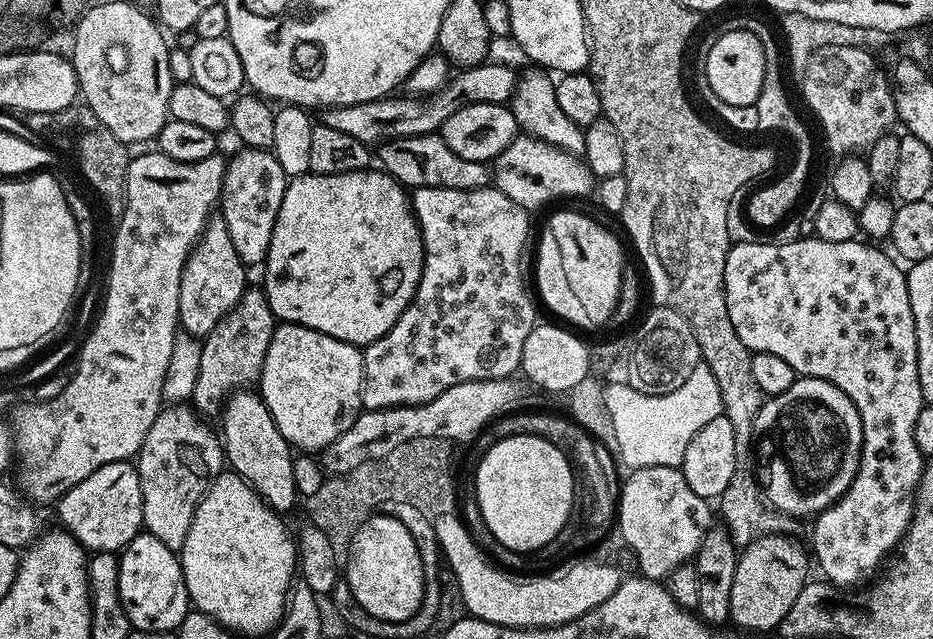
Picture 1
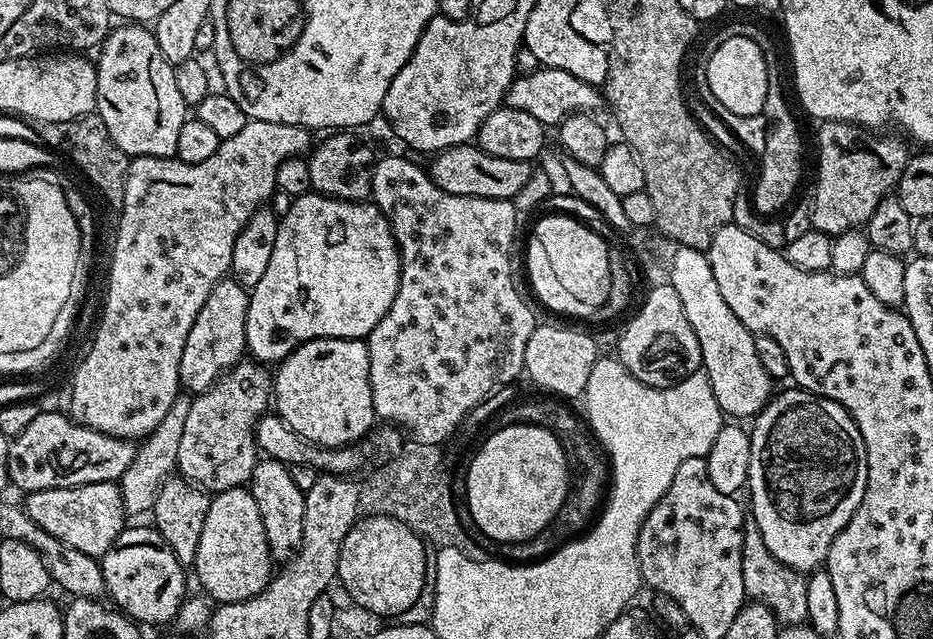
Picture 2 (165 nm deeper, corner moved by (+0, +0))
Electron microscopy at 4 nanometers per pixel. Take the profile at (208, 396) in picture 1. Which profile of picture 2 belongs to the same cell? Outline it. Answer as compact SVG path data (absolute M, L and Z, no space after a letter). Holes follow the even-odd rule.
M245 358L229 368L219 380L205 392L191 397L192 405L186 414L186 426L182 426L182 442L178 442L176 466L179 475L190 484L203 488L209 494L225 492L231 488L245 487L251 481L252 471L256 469L258 449L254 429L257 420L269 411L274 396L274 376L267 372L263 363Z

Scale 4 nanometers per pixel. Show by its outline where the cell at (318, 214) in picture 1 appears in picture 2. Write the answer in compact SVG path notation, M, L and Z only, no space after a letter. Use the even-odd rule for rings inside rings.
M309 191L295 197L292 205L279 217L278 238L274 238L274 250L270 253L270 263L266 266L266 274L258 281L258 286L251 289L248 302L248 329L246 330L246 348L260 362L279 362L292 353L297 344L305 340L321 340L322 338L338 338L339 340L364 340L382 322L382 318L390 310L394 298L400 289L400 249L388 225L387 218L380 213L375 202L357 202L355 200L335 200L333 196L322 196L318 192Z

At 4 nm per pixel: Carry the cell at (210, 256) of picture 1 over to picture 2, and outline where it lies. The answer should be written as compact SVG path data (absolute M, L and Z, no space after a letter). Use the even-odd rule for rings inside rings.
M231 278L218 281L214 290L210 290L210 298L206 298L202 310L198 310L198 318L194 318L194 326L190 326L190 334L182 350L180 387L185 393L205 392L229 368L245 359L249 299L249 289Z

